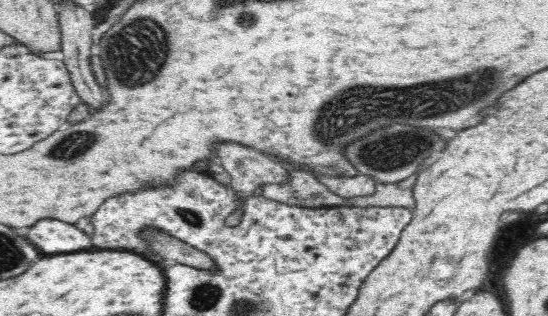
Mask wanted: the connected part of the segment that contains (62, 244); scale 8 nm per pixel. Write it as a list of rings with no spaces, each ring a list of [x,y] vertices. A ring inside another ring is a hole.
[[[39,220],[25,236],[30,243],[48,255],[81,252],[94,248],[91,237],[75,225],[59,222],[59,220]]]

